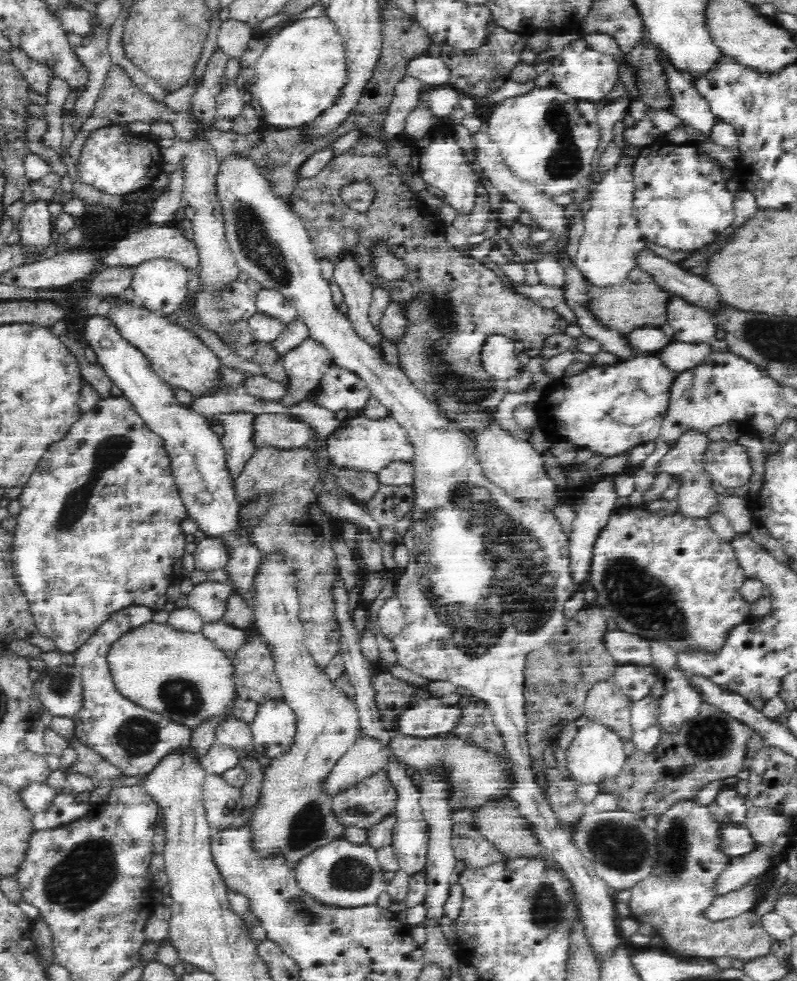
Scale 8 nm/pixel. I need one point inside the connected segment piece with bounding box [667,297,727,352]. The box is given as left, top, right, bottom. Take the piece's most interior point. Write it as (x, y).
(693, 325)

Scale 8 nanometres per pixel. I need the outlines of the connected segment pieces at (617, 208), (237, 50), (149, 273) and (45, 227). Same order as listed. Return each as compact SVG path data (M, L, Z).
M626 141L620 150L618 162L610 170L602 171L601 182L595 184L591 208L583 214L585 232L580 238L576 254L576 267L588 286L604 290L619 285L636 269L635 256L644 250L646 239L642 236L633 215L635 184L633 170L641 147Z
M229 18L218 28L217 48L227 57L241 58L252 39L253 30L248 23Z
M156 258L142 262L133 268L130 287L134 290L135 301L140 306L154 313L171 317L176 316L187 298L187 277L187 269L182 264L169 259Z
M34 199L26 204L17 223L19 242L29 250L44 250L53 242L53 228L48 201Z

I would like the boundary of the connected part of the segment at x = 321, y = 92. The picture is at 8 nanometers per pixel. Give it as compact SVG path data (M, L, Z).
M327 15L298 19L282 27L270 39L254 69L254 80L246 91L258 100L263 118L276 129L302 127L322 116L341 97L350 74L345 42Z

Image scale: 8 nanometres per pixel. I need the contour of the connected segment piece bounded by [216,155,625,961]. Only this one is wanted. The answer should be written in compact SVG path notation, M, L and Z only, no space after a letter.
M236 155L224 160L224 162L221 162L217 174L216 186L217 197L222 207L221 213L226 220L225 235L239 270L245 272L250 279L252 278L254 281L260 282L262 289L270 291L274 290L275 292L281 293L284 297L286 297L286 300L290 301L292 307L297 311L297 316L306 321L306 327L308 327L310 337L315 342L318 342L320 345L326 347L330 351L333 364L336 364L340 368L349 370L350 372L356 374L356 376L359 376L365 382L365 385L371 390L372 396L378 399L380 404L386 406L388 411L390 411L390 416L398 424L400 424L400 426L403 426L406 429L408 438L413 444L415 450L413 459L411 460L414 467L414 482L412 485L415 494L415 501L413 502L413 508L411 511L411 525L409 526L408 531L404 534L404 537L399 541L401 544L406 545L406 548L408 548L408 553L410 554L409 563L405 568L405 573L398 580L394 580L395 593L398 595L398 598L402 603L402 610L405 614L406 623L406 626L404 626L404 629L400 631L400 634L391 640L395 648L397 662L400 664L400 666L404 666L406 670L412 670L414 674L418 674L418 676L422 676L422 678L426 678L426 680L444 680L446 682L451 682L454 684L454 686L464 687L469 694L483 700L486 703L486 706L493 711L494 722L497 725L497 729L501 731L501 735L504 736L504 739L506 740L506 751L509 752L510 759L514 760L514 768L515 772L517 772L516 785L510 790L508 795L510 798L518 802L518 809L520 809L521 816L526 819L530 825L532 825L534 832L536 832L538 842L540 842L542 846L546 847L546 850L549 850L553 854L553 857L559 862L562 872L564 872L564 875L571 882L571 886L574 888L574 894L576 894L576 900L578 900L578 909L581 913L581 920L585 926L586 940L590 943L590 946L592 946L593 953L599 961L599 959L602 958L602 954L606 954L611 947L618 946L619 943L625 942L624 938L621 936L618 925L618 918L615 911L616 901L614 900L613 896L610 896L607 893L608 887L595 873L595 868L592 861L588 860L578 850L578 847L574 844L572 838L570 838L570 835L568 835L566 831L563 831L563 828L561 828L556 816L554 816L551 812L550 804L548 799L545 797L545 792L543 792L538 787L538 784L536 784L537 779L535 778L533 768L531 767L529 745L526 736L526 717L524 717L525 696L523 695L523 686L525 676L523 672L525 669L526 657L529 656L529 652L541 649L550 639L554 638L554 634L556 634L558 628L560 628L562 623L565 621L564 604L566 604L566 600L568 600L568 598L570 598L574 593L574 585L572 585L572 577L570 577L569 567L569 539L562 531L562 527L560 527L560 523L558 523L558 519L556 519L553 509L550 509L548 506L544 506L541 504L541 502L534 502L533 500L529 499L522 500L512 498L506 494L506 491L501 486L496 486L493 482L490 482L489 478L486 478L486 475L482 470L482 465L480 465L478 460L476 460L475 444L472 436L470 436L470 434L467 432L463 432L454 421L450 421L448 418L444 417L440 413L440 407L432 402L429 402L424 397L424 394L422 394L422 391L418 390L417 386L414 386L413 382L406 377L406 375L404 375L402 369L393 367L390 365L390 363L388 363L388 361L382 361L382 357L378 356L378 351L372 348L372 346L369 346L366 342L364 342L364 340L361 340L356 335L356 332L354 331L352 324L346 318L346 315L340 313L333 304L333 297L331 289L329 288L329 282L321 276L319 260L314 256L314 245L312 244L312 240L310 240L310 236L306 228L304 228L302 221L300 221L300 219L293 213L291 204L289 202L286 203L286 201L282 201L282 199L278 199L278 197L274 195L274 191L272 190L270 183L263 177L263 174L260 173L259 167L254 163L254 160Z

